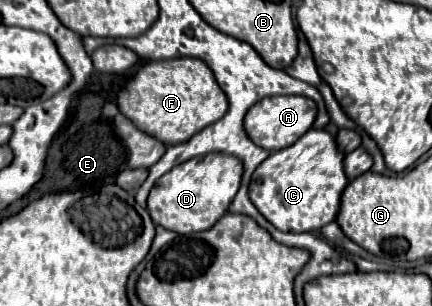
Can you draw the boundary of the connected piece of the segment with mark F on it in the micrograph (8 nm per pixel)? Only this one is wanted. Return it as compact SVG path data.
M177 58L147 62L127 82L115 100L119 112L127 116L141 132L157 138L163 144L179 144L189 140L205 126L225 116L229 104L227 96L215 82L211 70L203 60Z

